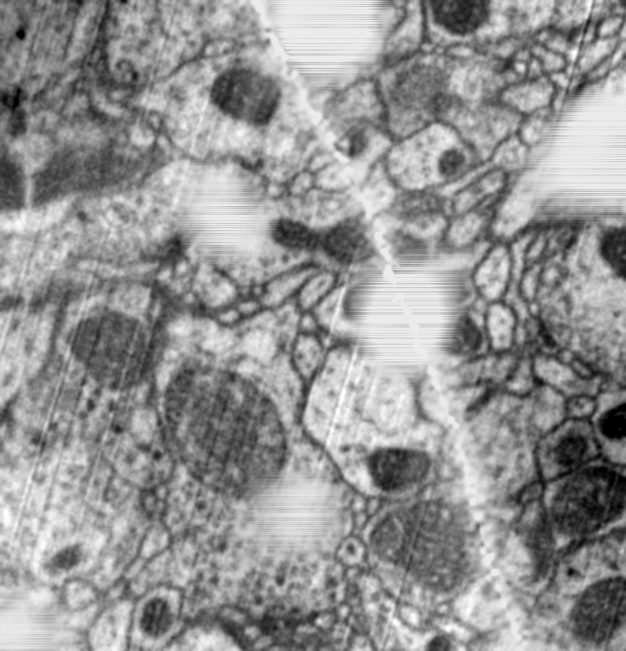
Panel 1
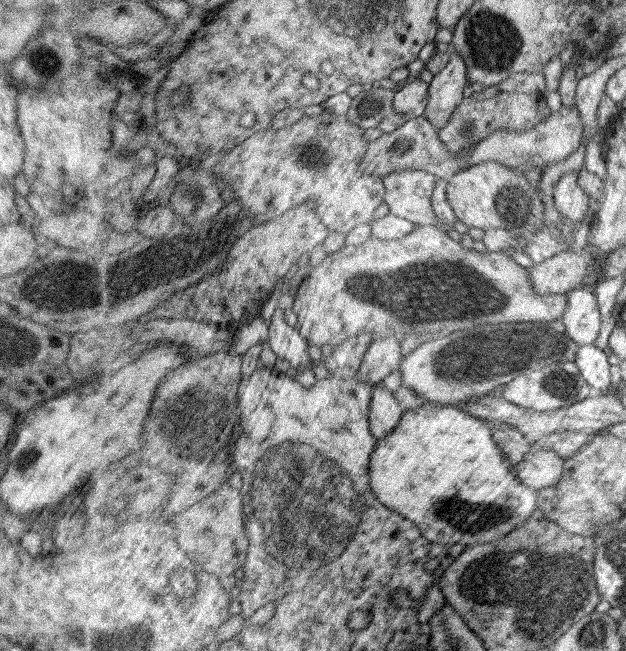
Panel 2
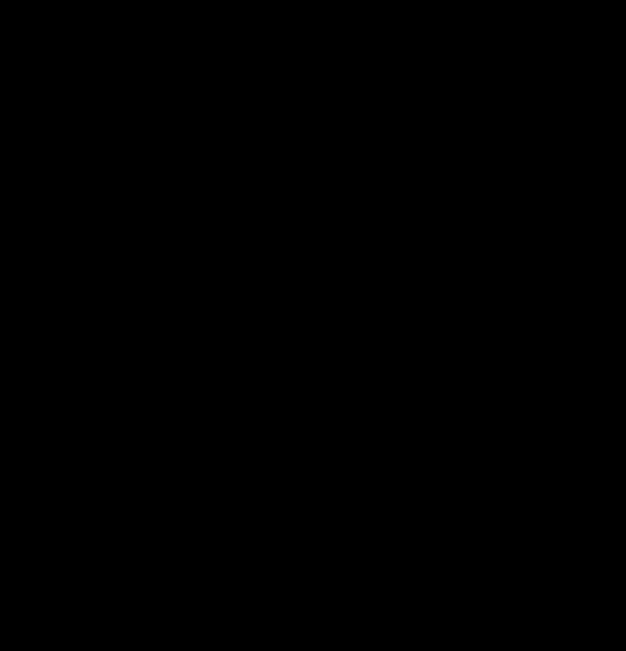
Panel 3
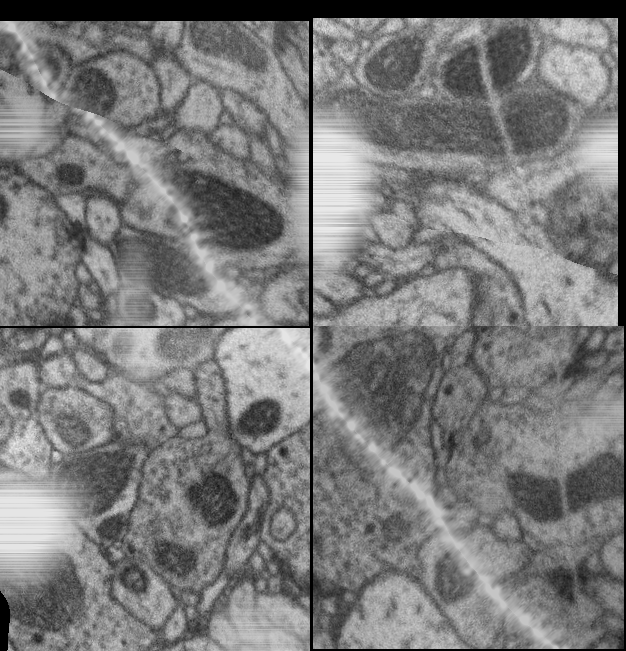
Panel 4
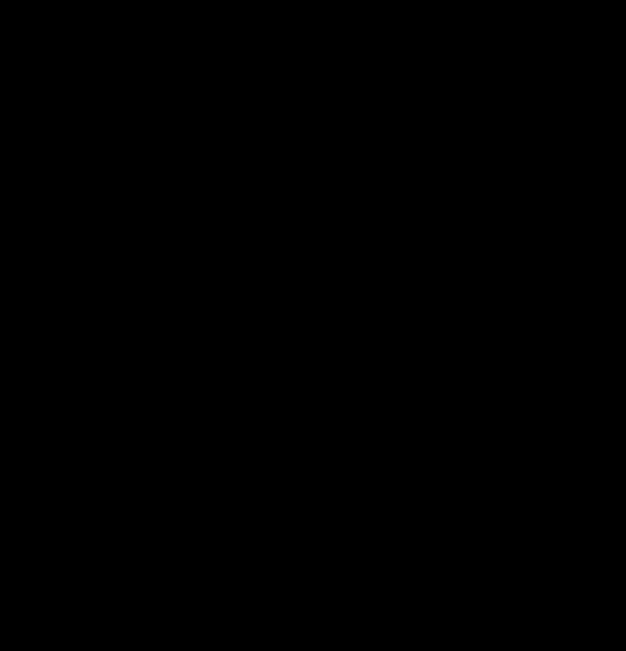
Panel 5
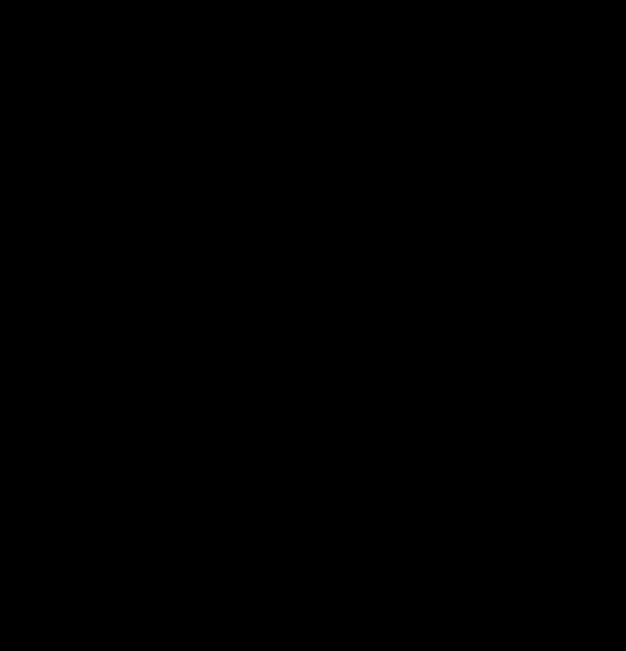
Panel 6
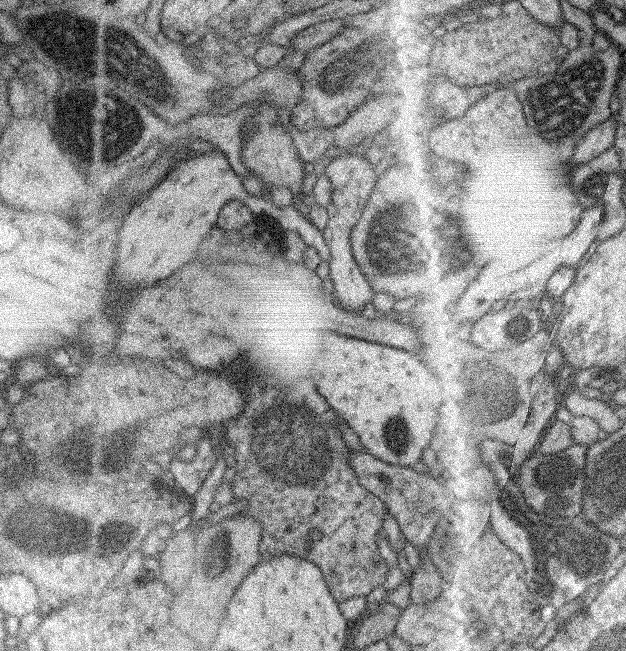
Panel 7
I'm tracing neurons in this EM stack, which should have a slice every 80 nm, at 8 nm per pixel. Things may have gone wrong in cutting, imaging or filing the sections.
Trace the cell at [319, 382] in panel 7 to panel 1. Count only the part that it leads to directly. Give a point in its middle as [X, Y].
[359, 408]

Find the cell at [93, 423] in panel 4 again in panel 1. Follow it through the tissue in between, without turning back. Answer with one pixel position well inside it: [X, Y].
[573, 444]

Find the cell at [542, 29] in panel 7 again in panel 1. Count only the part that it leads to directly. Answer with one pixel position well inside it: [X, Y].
[416, 90]

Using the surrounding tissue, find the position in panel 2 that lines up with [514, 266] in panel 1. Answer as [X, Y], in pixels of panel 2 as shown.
[603, 319]

